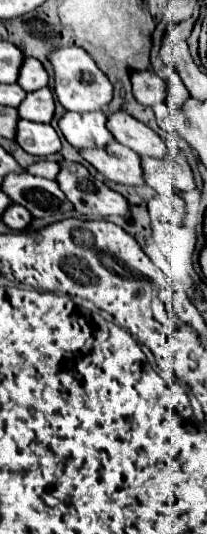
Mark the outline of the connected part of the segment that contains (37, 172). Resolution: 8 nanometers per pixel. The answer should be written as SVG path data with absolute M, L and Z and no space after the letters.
M47 160L35 162L35 164L31 164L27 168L27 172L33 174L33 176L43 176L43 178L55 180L57 178L57 162L47 162Z

